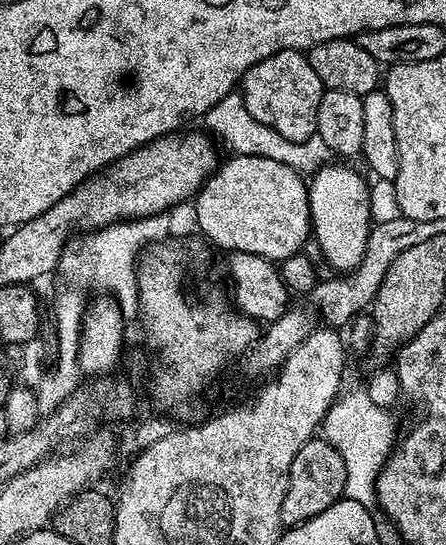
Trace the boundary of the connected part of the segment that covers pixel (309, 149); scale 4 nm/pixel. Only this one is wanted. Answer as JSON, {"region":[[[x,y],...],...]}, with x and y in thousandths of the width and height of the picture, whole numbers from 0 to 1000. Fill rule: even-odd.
{"region":[[[522,165],[507,180],[491,183],[469,206],[460,206],[453,226],[460,228],[455,233],[496,266],[502,262],[513,272],[509,275],[513,281],[534,286],[608,290],[619,297],[632,297],[635,303],[650,305],[664,314],[684,312],[682,308],[706,312],[738,299],[744,290],[738,270],[731,268],[731,261],[722,259],[717,250],[697,250],[673,262],[659,262],[635,253],[632,246],[623,246],[619,239],[578,224],[578,217],[570,217],[570,209],[561,209],[561,202],[552,202],[547,180],[529,165]]]}

